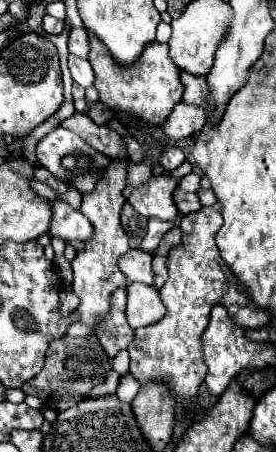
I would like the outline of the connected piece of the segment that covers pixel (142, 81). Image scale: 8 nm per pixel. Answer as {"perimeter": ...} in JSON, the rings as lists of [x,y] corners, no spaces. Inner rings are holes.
{"perimeter":[[[90,34],[90,42],[88,60],[96,72],[94,88],[100,92],[100,102],[112,110],[130,114],[148,126],[160,126],[184,94],[184,86],[180,84],[180,70],[168,56],[168,44],[152,42],[150,46],[146,46],[136,66],[122,70],[116,66],[108,50],[102,46],[102,42],[98,42],[94,34]]]}

